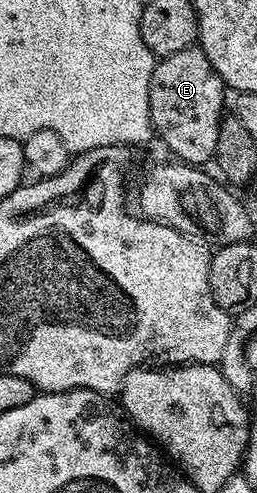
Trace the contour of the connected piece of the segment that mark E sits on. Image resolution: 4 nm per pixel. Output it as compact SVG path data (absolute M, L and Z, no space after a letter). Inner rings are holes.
M198 46L178 50L178 54L157 59L156 69L150 78L150 118L153 133L173 152L177 161L204 166L215 157L218 146L218 126L221 116L225 115L223 78L210 66L210 58Z

